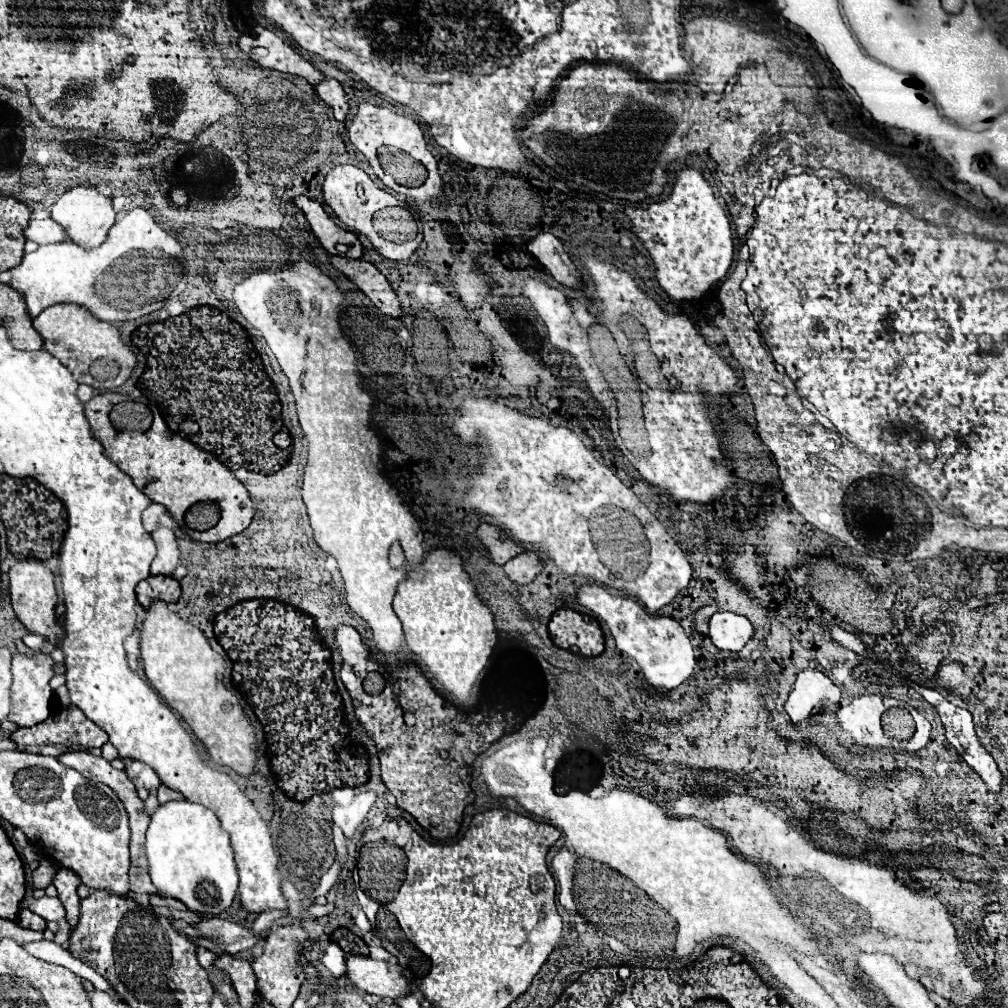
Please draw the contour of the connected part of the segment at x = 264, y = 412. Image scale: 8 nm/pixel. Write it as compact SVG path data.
M200 307L180 315L178 329L170 329L170 321L142 325L138 331L134 331L132 343L148 355L148 367L138 381L138 387L150 403L158 405L170 431L196 443L200 449L214 453L230 469L246 467L262 473L276 473L284 467L284 463L290 459L290 451L278 449L272 441L272 437L282 429L280 399L274 383L264 373L256 347L240 323L232 321L218 309Z

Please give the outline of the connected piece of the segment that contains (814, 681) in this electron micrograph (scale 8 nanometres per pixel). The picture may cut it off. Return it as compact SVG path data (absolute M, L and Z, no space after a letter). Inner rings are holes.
M804 669L798 673L794 691L790 693L784 709L794 723L808 719L832 705L838 705L840 689L818 669Z

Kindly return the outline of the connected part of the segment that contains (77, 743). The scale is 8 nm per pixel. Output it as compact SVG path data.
M68 705L64 711L60 711L58 715L34 725L34 727L22 727L16 733L12 733L10 737L20 751L32 751L38 755L50 755L50 757L60 757L64 751L88 751L94 747L102 747L104 743L108 743L108 735L106 731L100 731L100 727L92 725L90 719L86 719L86 715L78 709Z

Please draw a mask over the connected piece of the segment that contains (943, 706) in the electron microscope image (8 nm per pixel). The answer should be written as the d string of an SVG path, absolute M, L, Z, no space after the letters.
M906 681L906 683L908 683L912 689L916 689L916 691L938 711L938 715L940 715L940 719L942 719L942 725L944 725L944 729L946 729L946 739L948 739L948 743L950 743L950 745L960 753L960 757L982 777L982 781L986 783L988 791L1000 793L1000 791L1002 791L1002 773L1000 773L1000 769L996 767L992 755L988 755L988 751L980 745L980 741L978 741L978 737L976 737L976 731L974 731L974 725L972 725L972 715L970 715L966 709L960 709L960 707L952 705L950 701L946 701L946 699L944 699L938 691L934 691L934 689L922 687L922 685L914 683L914 681Z

